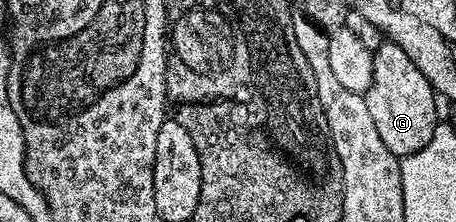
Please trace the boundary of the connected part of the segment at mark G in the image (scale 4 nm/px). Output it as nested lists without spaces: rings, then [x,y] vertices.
[[[383,40],[380,48],[374,51],[374,71],[372,84],[364,95],[368,104],[368,113],[372,115],[372,124],[384,140],[384,148],[398,159],[420,152],[428,140],[432,140],[434,127],[439,125],[438,106],[434,103],[436,92],[428,84],[424,72],[408,60],[408,52],[395,42]]]

